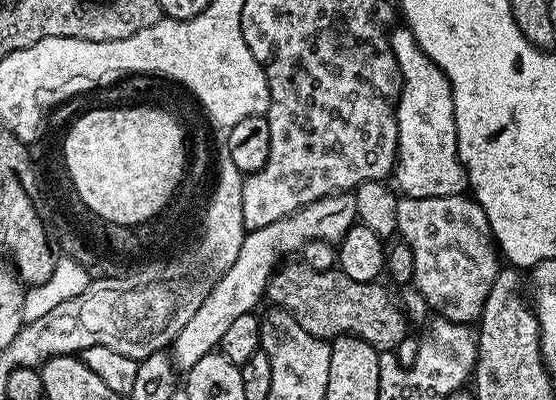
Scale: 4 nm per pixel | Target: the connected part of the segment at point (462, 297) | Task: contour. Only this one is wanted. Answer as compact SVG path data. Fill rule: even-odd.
M464 193L445 197L401 196L397 211L396 233L399 240L408 245L410 251L414 251L414 289L424 296L424 301L430 308L437 309L440 312L437 314L443 315L447 320L475 322L483 311L486 295L490 295L490 287L494 287L494 279L502 268L502 257L486 219L486 211L482 211L475 197Z

